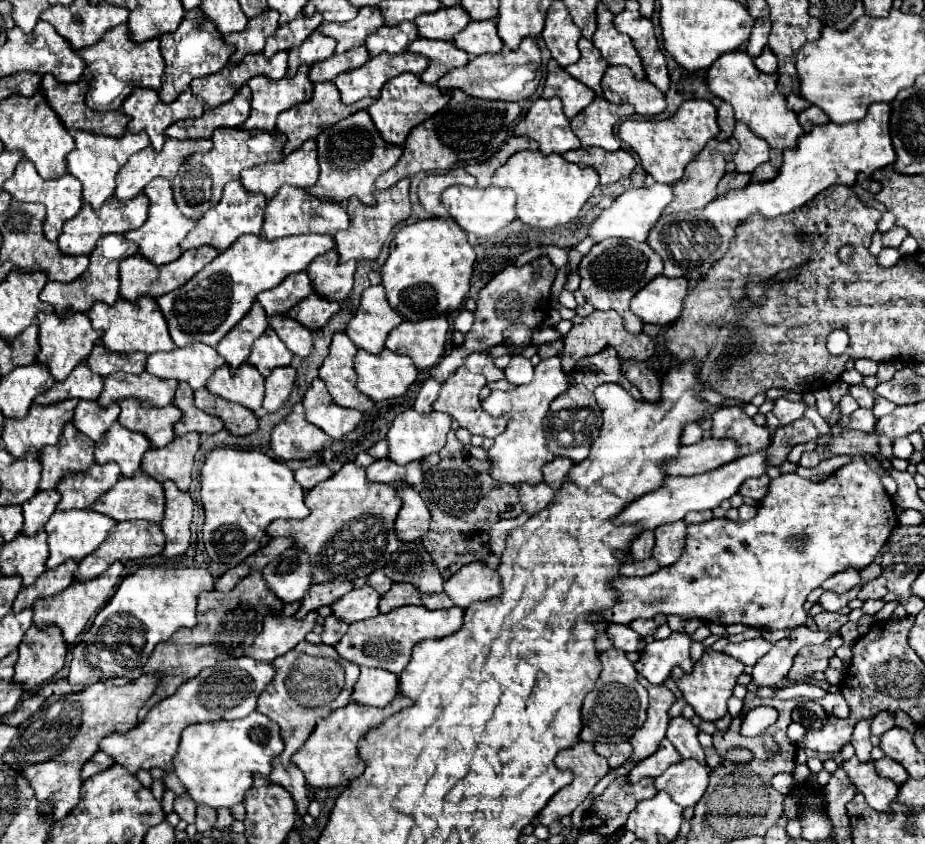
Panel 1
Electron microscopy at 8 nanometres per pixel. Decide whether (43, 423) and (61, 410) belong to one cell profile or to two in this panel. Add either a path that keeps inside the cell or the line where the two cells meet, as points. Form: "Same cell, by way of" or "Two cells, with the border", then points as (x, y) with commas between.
Same cell, by way of (43, 422)

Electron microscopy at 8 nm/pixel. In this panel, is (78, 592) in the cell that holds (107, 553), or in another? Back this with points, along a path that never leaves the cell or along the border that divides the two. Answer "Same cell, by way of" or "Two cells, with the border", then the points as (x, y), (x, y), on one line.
Two cells, with the border (73, 581), (87, 582), (96, 579), (98, 578), (98, 576), (101, 576), (112, 564), (114, 564), (114, 562), (117, 561), (126, 564)

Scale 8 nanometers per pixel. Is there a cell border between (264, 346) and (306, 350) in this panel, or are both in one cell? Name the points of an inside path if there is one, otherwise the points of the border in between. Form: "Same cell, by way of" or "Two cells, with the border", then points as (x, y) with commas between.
Two cells, with the border (269, 327), (273, 328), (278, 338), (284, 342), (286, 348), (296, 357), (296, 360)

